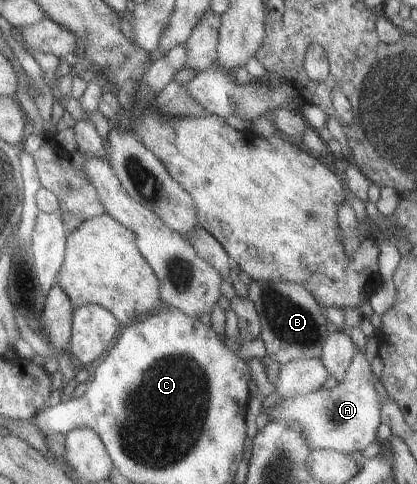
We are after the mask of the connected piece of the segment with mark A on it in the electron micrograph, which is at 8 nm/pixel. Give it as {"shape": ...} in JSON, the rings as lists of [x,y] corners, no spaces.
{"shape":[[[361,348],[355,352],[344,378],[335,385],[333,389],[326,390],[324,387],[302,396],[291,396],[290,398],[278,397],[276,404],[272,407],[273,412],[269,419],[276,422],[287,422],[300,427],[305,441],[308,443],[311,451],[321,448],[323,450],[335,450],[346,454],[362,452],[377,437],[377,428],[382,423],[381,406],[384,398],[377,393],[375,388],[375,376],[371,370],[371,363],[365,356],[365,350]]]}

